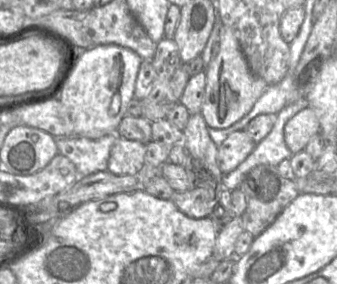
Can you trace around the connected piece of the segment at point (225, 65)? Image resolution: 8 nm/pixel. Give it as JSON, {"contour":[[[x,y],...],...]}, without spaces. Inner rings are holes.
{"contour":[[[221,25],[219,30],[219,52],[204,71],[206,85],[201,114],[206,125],[214,129],[228,128],[243,118],[268,86],[262,78],[251,72],[237,37],[225,25]]]}

